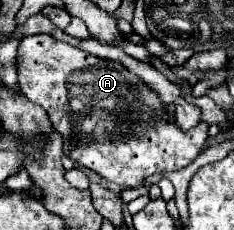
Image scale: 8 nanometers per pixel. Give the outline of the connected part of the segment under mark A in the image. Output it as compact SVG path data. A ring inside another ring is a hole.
M34 34L22 38L18 46L16 66L20 92L30 102L40 104L48 112L52 126L64 138L68 138L68 130L80 130L80 134L90 134L90 138L96 138L96 146L82 146L82 150L72 150L72 154L68 156L82 166L98 172L108 182L120 184L122 188L136 188L156 172L174 172L188 166L196 160L204 140L208 138L208 124L200 124L192 132L182 132L176 124L168 122L164 110L166 104L162 104L160 98L152 90L148 90L144 82L140 82L140 78L128 74L128 70L124 70L124 66L120 66L118 62L96 58L72 44L56 40L50 34Z

